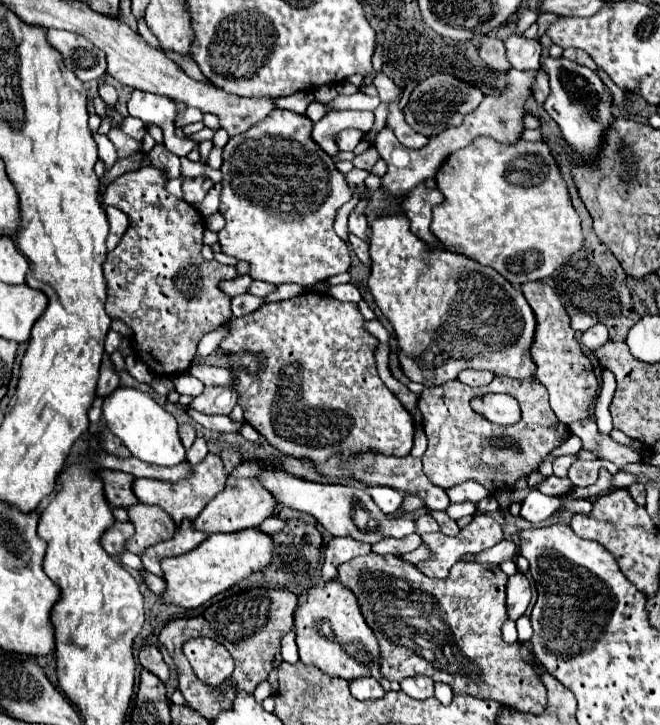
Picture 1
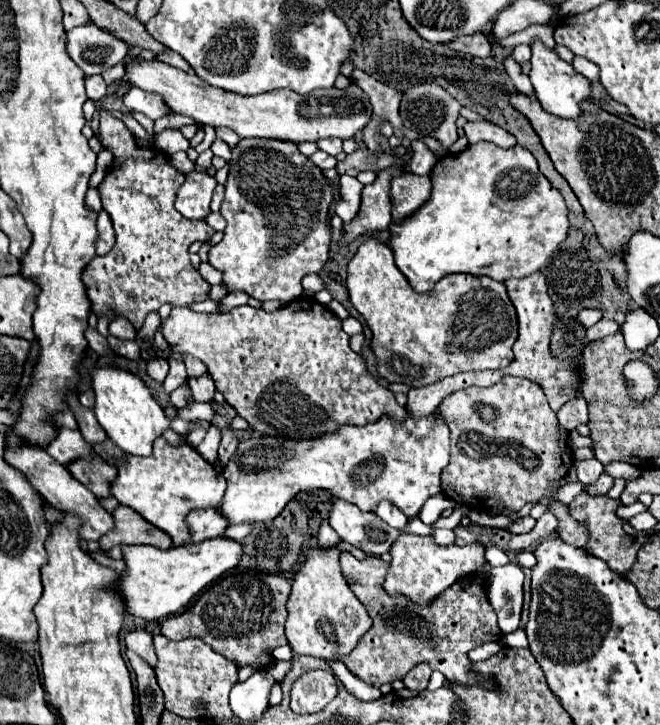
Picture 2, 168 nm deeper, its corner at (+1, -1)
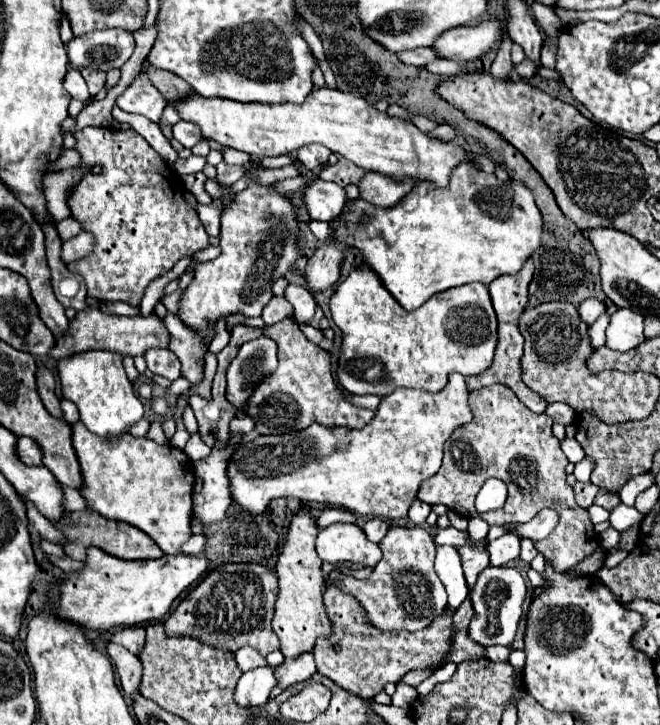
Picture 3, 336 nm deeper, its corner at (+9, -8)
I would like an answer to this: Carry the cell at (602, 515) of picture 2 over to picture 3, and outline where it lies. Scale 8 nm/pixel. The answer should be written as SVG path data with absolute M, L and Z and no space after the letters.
M575 483L573 485L573 491L575 491L575 499L577 499L577 503L581 505L581 507L589 507L589 505L593 505L593 499L595 499L595 495L599 493L599 489L593 485L593 483Z

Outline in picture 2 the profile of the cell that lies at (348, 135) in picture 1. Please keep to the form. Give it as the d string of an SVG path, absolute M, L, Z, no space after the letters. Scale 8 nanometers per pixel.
M325 138L325 140L319 140L317 146L319 146L319 150L325 150L331 156L337 156L343 152L343 140L341 138Z

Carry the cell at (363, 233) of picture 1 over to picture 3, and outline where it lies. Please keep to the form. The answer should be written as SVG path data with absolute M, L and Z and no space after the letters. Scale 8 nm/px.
M317 179L303 189L303 203L311 219L331 221L343 211L345 201L347 201L345 189L329 181Z

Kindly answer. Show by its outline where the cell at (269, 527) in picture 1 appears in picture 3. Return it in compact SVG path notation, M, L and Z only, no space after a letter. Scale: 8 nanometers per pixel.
M193 535L191 541L187 541L181 547L181 555L201 555L201 551L205 549L205 537L203 535Z

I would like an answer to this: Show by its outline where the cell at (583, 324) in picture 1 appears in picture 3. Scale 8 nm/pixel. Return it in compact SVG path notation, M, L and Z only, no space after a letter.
M585 299L581 305L579 305L579 315L583 317L585 323L595 323L595 319L605 311L605 305L603 301L599 299Z

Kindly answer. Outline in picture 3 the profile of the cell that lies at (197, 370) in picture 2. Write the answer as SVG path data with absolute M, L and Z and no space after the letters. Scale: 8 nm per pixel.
M147 349L143 357L147 361L147 369L153 375L161 375L171 381L181 377L181 363L169 349L151 349L151 351Z

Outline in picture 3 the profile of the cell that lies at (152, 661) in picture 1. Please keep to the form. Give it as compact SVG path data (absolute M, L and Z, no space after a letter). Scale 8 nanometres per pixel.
M123 627L121 631L113 633L111 641L127 647L133 655L139 655L145 643L145 629L143 627Z

